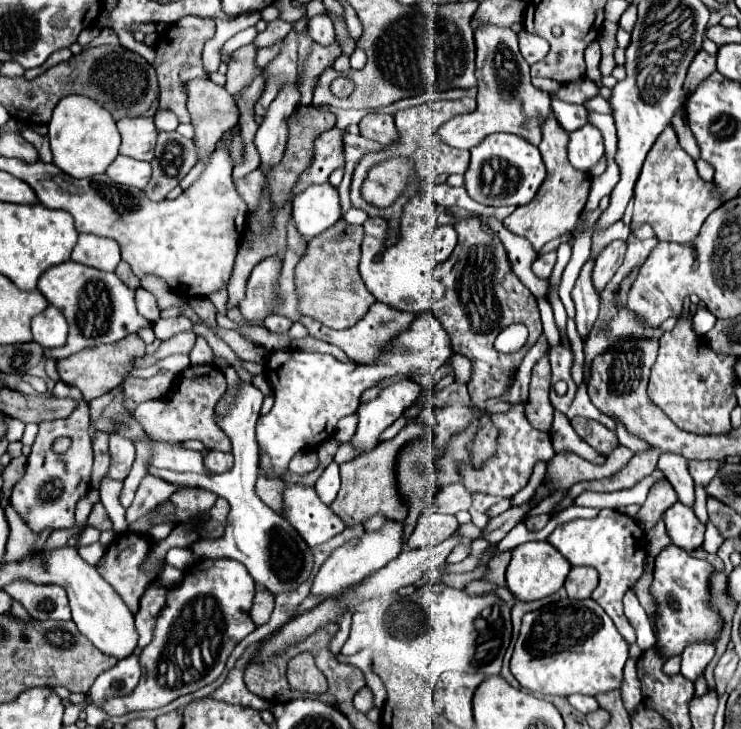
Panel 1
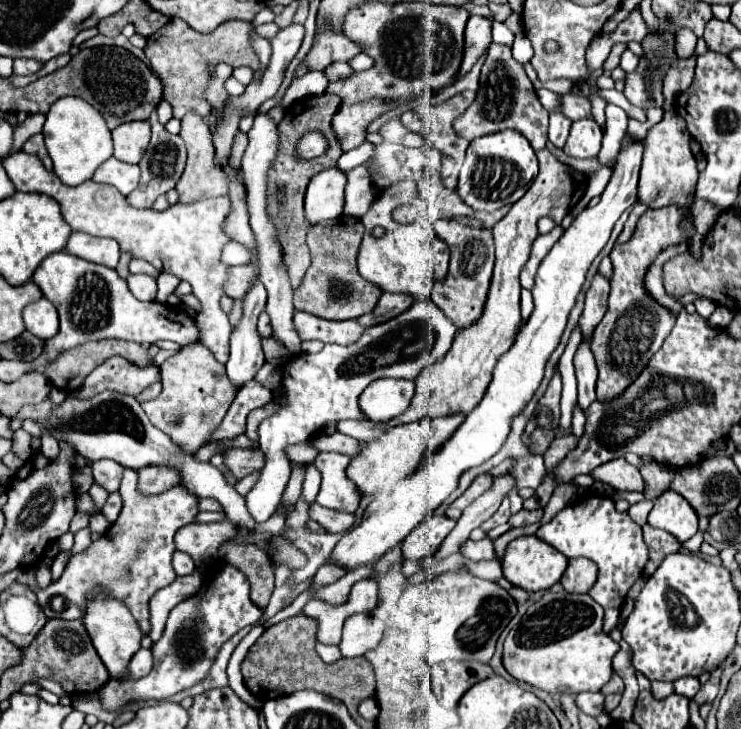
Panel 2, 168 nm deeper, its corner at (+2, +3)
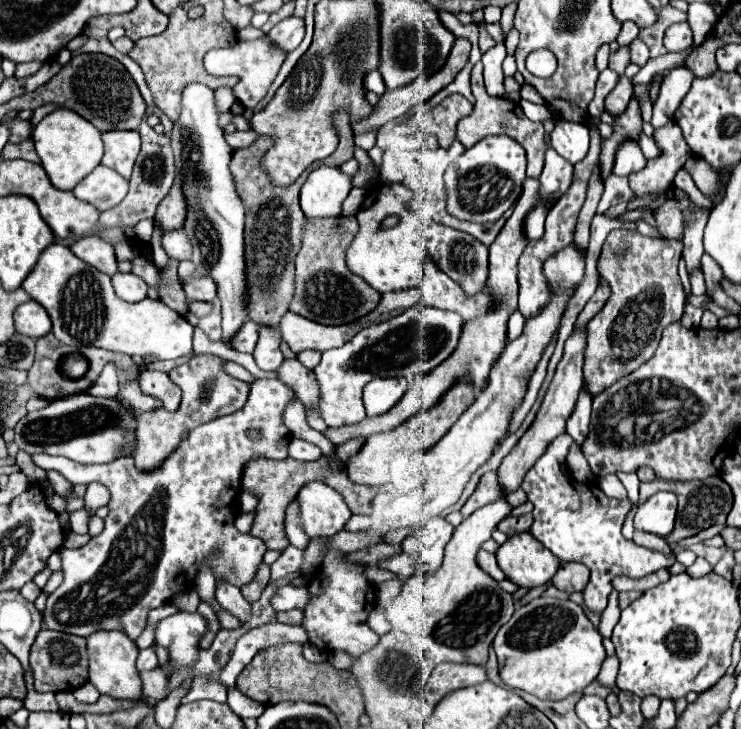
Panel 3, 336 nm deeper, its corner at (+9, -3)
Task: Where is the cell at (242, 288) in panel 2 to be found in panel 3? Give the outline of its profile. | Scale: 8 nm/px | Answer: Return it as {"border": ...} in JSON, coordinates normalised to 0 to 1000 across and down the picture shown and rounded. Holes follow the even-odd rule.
{"border":[[[270,381],[270,384],[254,384],[246,387],[246,395],[254,406],[254,412],[275,412],[275,414],[286,414],[291,409],[291,392],[286,387],[286,381]]]}

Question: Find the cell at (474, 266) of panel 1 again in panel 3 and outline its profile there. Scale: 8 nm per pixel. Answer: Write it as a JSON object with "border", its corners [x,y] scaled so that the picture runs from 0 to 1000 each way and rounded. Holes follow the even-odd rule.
{"border":[[[583,307],[575,316],[575,335],[578,351],[591,362],[591,368],[596,368],[596,373],[602,373],[615,390],[621,390],[629,398],[629,403],[650,398],[650,392],[659,384],[659,340],[650,332],[645,332],[629,318],[596,307]]]}

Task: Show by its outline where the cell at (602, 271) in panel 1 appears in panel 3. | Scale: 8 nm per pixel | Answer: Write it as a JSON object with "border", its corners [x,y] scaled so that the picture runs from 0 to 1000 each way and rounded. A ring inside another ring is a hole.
{"border":[[[791,450],[788,453],[775,453],[772,461],[764,466],[764,477],[761,477],[761,488],[750,505],[748,521],[734,543],[734,551],[723,568],[723,576],[718,579],[718,584],[710,590],[710,595],[699,604],[699,609],[691,615],[691,620],[677,631],[675,642],[672,642],[672,653],[675,653],[675,664],[680,669],[680,680],[699,672],[710,647],[721,639],[721,631],[726,631],[726,626],[731,626],[731,620],[737,620],[742,604],[753,601],[758,593],[764,593],[764,576],[769,573],[769,565],[775,565],[775,554],[780,549],[780,540],[788,529],[788,516],[785,516],[785,499],[788,499],[788,477],[791,477]]]}

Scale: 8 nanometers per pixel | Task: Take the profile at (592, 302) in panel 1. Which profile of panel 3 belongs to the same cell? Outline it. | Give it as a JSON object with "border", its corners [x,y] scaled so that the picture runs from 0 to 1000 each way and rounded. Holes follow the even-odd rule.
{"border":[[[783,538],[780,554],[775,560],[775,568],[767,576],[767,590],[764,590],[780,612],[785,612],[791,604],[794,584],[796,584],[796,562],[799,562],[799,543],[794,543],[791,538]]]}

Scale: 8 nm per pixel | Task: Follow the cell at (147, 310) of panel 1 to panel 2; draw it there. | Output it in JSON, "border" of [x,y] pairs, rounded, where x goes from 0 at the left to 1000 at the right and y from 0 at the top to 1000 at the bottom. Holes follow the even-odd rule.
{"border":[[[185,376],[185,379],[174,379],[171,381],[171,390],[174,390],[174,398],[188,409],[188,412],[196,412],[196,414],[206,414],[209,412],[209,403],[212,403],[212,387],[209,381],[204,379],[196,379],[196,376]]]}

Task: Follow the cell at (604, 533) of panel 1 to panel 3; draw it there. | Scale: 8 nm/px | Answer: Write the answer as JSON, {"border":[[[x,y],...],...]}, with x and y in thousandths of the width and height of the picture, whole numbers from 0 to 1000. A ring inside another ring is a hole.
{"border":[[[767,595],[753,598],[713,645],[704,669],[721,691],[721,719],[715,722],[718,735],[758,771],[785,771],[796,779],[796,804],[788,807],[788,826],[796,837],[812,840],[818,834],[829,790],[842,787],[850,793],[866,793],[893,779],[904,779],[912,765],[910,760],[901,763],[866,752],[839,735],[842,713],[856,689],[848,683],[823,683],[804,664],[777,661],[764,639],[764,626],[772,606],[775,604]]]}

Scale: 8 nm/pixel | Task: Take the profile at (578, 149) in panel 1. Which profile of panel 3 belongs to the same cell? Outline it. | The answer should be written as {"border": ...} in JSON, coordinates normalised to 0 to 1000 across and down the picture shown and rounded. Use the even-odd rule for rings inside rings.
{"border":[[[753,165],[742,181],[742,203],[748,203],[769,225],[783,222],[794,211],[794,176],[788,170]]]}

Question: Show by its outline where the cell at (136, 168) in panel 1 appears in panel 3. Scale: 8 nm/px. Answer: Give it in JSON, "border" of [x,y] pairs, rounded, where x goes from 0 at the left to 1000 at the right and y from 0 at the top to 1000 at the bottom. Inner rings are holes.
{"border":[[[135,225],[108,252],[103,252],[97,263],[105,274],[119,277],[138,291],[154,285],[162,274],[167,274],[173,263],[173,250],[159,241],[159,236],[151,236],[151,230]]]}

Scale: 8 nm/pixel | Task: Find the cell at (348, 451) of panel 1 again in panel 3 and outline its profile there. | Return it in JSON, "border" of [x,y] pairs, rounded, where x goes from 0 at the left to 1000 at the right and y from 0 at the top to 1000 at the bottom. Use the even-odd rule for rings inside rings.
{"border":[[[397,601],[389,612],[389,626],[399,628],[399,631],[426,631],[435,626],[435,617],[418,606]]]}

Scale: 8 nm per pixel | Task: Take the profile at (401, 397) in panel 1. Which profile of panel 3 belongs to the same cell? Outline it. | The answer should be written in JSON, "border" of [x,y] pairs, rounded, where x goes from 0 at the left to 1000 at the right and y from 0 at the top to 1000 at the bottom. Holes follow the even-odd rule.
{"border":[[[510,519],[491,532],[491,557],[497,571],[524,565],[551,535],[548,519]]]}

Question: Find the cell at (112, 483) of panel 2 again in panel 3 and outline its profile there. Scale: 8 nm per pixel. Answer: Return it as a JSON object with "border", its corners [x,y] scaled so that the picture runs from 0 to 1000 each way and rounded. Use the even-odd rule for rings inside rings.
{"border":[[[130,661],[119,664],[119,672],[116,672],[116,678],[113,678],[113,689],[116,689],[113,697],[116,697],[121,705],[127,705],[135,694],[143,694],[146,686],[148,686],[148,675],[146,675],[143,667],[130,664]]]}

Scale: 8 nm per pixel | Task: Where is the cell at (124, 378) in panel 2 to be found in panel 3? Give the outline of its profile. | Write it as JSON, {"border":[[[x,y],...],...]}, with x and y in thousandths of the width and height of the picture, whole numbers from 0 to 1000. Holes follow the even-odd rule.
{"border":[[[192,508],[192,516],[189,516],[189,532],[194,540],[202,540],[202,543],[211,543],[221,551],[221,560],[235,565],[243,554],[243,546],[246,546],[246,538],[243,532],[229,521],[227,513],[221,510],[205,510],[205,508]]]}

